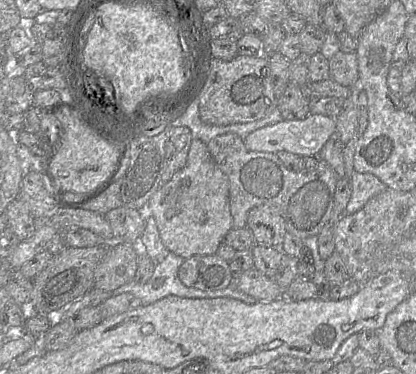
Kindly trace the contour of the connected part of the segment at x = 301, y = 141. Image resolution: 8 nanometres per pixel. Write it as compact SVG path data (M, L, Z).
M310 113L304 119L286 120L266 125L251 132L245 139L245 146L251 151L277 153L286 151L300 157L318 156L330 136L336 131L335 118Z

